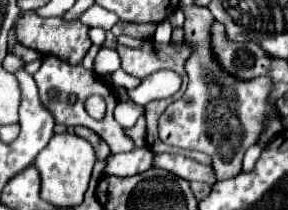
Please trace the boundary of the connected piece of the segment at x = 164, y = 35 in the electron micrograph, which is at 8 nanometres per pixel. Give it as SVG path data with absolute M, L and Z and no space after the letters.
M164 20L164 22L158 24L156 34L154 34L154 40L156 40L156 42L170 42L170 34L172 34L170 20Z

